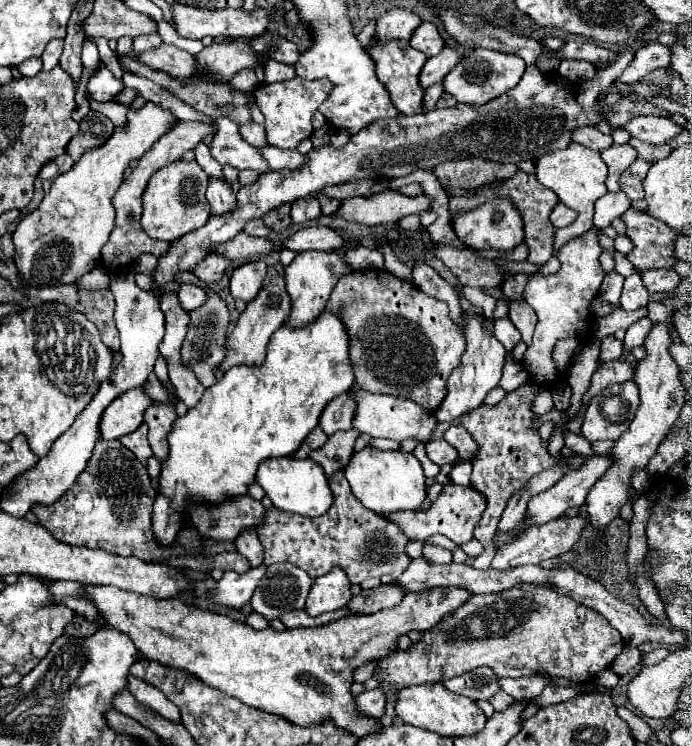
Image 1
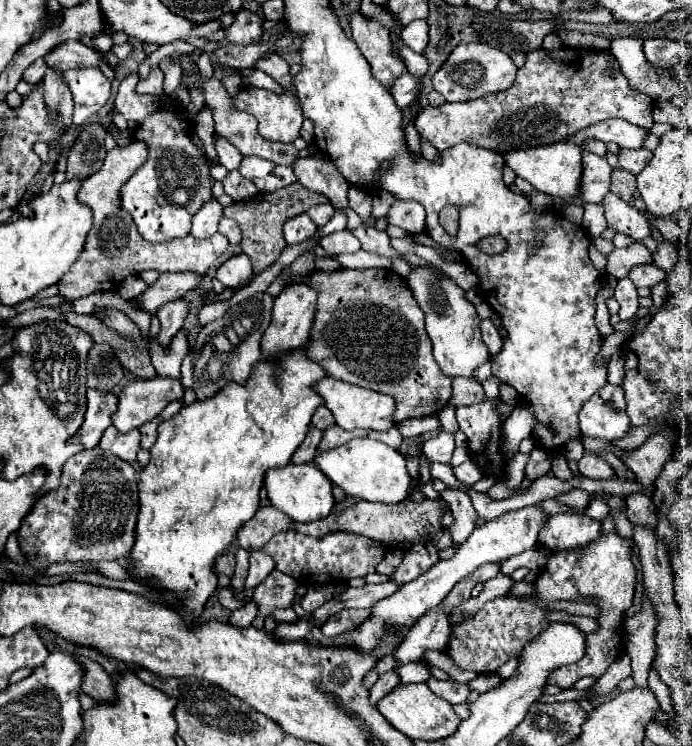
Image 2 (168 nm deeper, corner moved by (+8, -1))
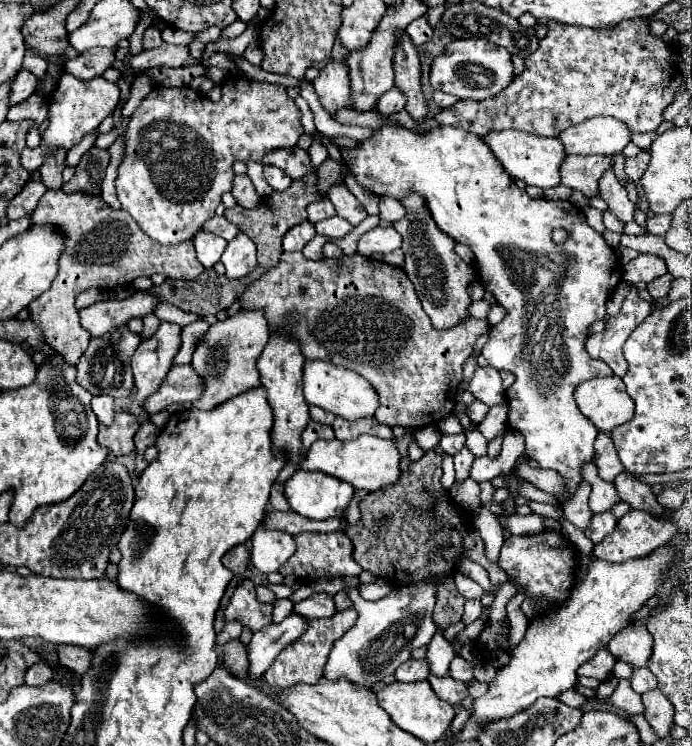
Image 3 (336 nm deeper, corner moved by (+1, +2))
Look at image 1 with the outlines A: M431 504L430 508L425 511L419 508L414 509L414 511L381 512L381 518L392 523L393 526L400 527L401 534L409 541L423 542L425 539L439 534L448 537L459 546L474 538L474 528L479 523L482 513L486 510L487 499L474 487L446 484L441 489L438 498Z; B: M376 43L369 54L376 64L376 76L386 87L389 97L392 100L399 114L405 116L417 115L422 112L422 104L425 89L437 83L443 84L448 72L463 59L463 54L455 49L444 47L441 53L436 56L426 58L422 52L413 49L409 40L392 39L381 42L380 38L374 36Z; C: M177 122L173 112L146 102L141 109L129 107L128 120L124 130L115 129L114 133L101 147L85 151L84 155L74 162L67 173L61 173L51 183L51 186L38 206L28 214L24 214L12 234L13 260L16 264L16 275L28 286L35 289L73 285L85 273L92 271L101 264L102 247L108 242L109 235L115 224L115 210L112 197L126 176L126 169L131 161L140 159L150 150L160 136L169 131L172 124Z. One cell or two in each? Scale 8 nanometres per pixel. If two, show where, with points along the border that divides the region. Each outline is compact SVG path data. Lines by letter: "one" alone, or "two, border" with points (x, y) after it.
A: one
B: two, border (427, 58), (417, 76), (417, 80), (424, 90)
C: one

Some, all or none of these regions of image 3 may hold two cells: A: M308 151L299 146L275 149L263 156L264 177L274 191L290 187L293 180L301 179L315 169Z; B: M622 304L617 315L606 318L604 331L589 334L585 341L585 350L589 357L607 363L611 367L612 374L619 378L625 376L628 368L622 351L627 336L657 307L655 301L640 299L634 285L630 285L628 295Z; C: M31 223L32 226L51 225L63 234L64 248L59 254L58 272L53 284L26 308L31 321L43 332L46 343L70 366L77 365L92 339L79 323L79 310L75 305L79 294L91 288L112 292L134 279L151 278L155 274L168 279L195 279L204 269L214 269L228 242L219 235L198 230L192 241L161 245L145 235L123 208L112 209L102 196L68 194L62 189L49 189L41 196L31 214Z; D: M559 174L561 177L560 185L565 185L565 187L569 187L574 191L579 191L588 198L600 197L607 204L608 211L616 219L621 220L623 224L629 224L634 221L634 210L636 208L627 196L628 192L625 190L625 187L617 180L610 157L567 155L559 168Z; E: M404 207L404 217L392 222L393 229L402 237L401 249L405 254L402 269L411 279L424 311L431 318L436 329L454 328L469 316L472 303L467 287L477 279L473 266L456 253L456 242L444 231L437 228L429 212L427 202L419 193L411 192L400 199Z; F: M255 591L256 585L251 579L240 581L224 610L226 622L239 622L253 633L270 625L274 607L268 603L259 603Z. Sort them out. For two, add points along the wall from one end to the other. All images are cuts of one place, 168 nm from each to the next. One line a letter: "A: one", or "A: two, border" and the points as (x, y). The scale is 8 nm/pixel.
A: two, border (264, 166), (277, 166), (293, 179)
B: one
C: two, border (192, 241), (196, 259), (204, 268)
D: two, border (611, 165), (598, 179), (598, 195)
E: one
F: one

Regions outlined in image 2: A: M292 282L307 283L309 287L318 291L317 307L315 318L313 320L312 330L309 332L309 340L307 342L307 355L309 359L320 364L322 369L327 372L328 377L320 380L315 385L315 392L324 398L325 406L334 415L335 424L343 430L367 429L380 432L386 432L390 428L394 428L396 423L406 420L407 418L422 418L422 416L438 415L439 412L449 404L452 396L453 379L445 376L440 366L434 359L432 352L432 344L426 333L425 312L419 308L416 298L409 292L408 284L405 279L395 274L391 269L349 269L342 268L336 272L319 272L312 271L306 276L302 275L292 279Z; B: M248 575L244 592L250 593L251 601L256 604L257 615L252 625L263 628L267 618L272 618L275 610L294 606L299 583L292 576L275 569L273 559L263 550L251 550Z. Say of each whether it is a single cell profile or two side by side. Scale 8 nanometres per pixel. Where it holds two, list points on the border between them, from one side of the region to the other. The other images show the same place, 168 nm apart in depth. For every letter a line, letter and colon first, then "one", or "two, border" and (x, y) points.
A: two, border (328, 377), (336, 377), (359, 387), (387, 393), (395, 401), (393, 417), (396, 422)
B: two, border (275, 569), (262, 580), (249, 592)

